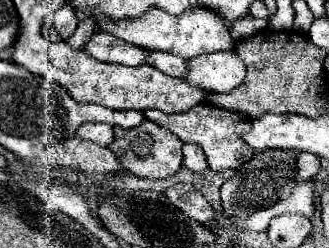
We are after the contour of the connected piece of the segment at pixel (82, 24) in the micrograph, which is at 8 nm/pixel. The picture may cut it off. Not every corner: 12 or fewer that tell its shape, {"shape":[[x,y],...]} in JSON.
{"shape":[[79,20],[77,30],[67,42],[71,48],[81,48],[89,34],[95,32],[93,20]]}

